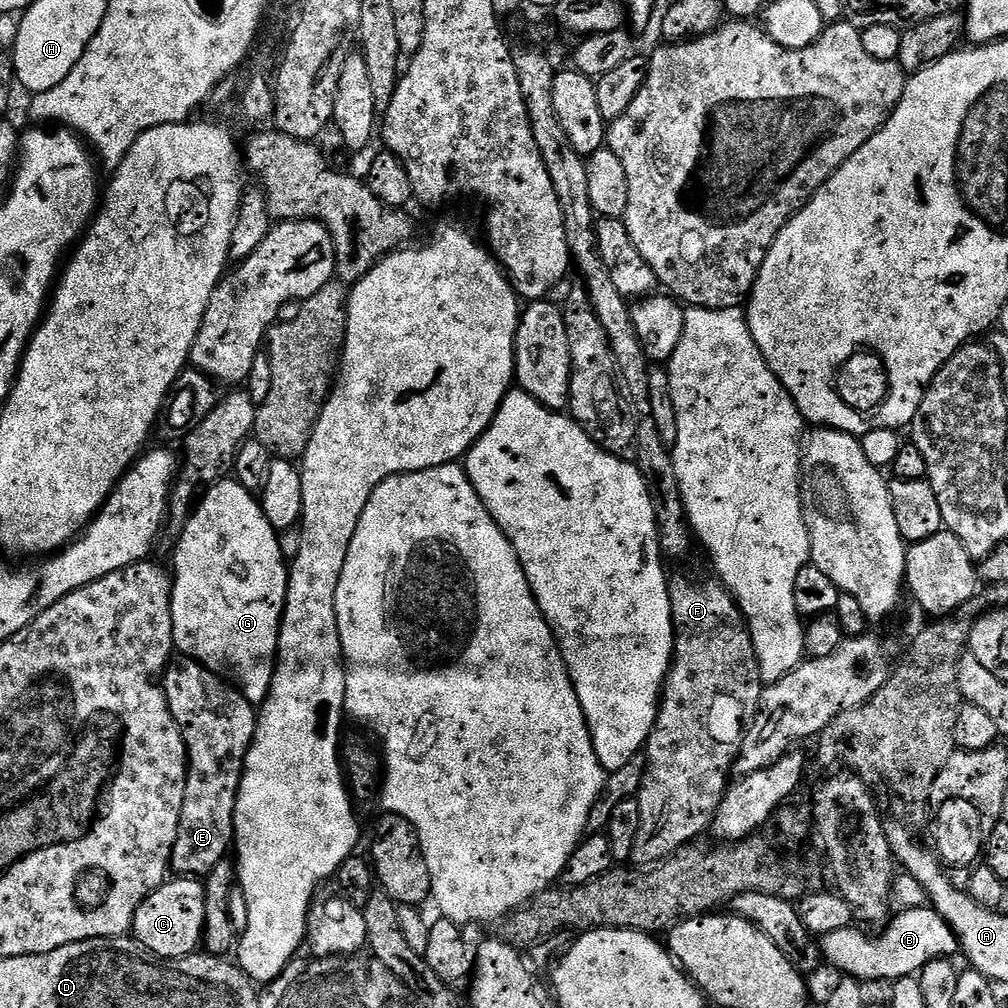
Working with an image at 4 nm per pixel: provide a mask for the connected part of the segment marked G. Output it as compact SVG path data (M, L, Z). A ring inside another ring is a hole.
M224 478L213 483L205 491L195 505L194 511L189 515L183 532L180 533L176 544L176 572L172 576L172 621L174 622L174 638L172 639L175 651L182 656L188 656L207 666L210 671L227 680L233 688L236 688L254 706L263 704L268 697L268 691L272 685L272 672L276 668L276 647L280 637L280 620L284 616L284 604L288 600L288 570L289 565L284 564L284 552L280 549L281 537L266 522L266 514L260 509L260 501L253 493L247 492L234 478Z

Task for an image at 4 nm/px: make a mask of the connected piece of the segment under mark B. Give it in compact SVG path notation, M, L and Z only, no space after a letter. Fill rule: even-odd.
M931 906L897 911L880 930L880 936L871 936L871 931L860 926L834 930L834 934L819 937L820 955L853 980L895 982L904 976L916 976L932 960L952 958L958 952L952 927Z

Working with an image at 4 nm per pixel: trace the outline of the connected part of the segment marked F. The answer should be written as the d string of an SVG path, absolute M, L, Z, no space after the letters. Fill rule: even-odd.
M673 575L668 582L676 649L672 652L672 665L664 679L660 709L656 711L656 721L648 735L644 777L635 797L638 802L638 834L634 837L631 863L636 866L651 866L667 860L679 848L700 838L696 836L711 829L733 775L736 759L740 757L744 731L750 727L758 710L762 681L748 624L732 593L719 579L711 579Z

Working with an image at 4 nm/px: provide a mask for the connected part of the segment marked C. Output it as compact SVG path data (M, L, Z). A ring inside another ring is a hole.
M172 878L163 884L154 894L138 906L132 919L131 935L145 953L161 960L181 960L183 956L193 955L201 947L204 939L204 919L206 918L206 893L204 885L196 878Z

